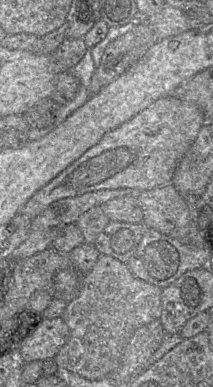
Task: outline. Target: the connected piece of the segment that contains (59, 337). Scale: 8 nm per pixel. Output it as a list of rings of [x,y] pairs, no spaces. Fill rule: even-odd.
[[[62,317],[43,319],[32,333],[21,341],[21,358],[24,363],[54,359],[69,337],[69,327]]]

